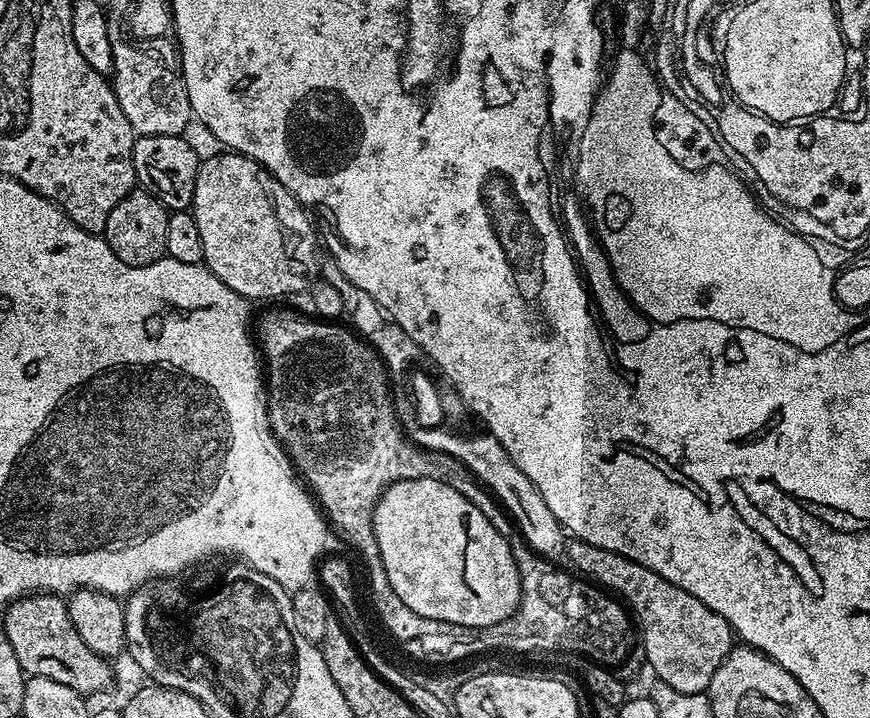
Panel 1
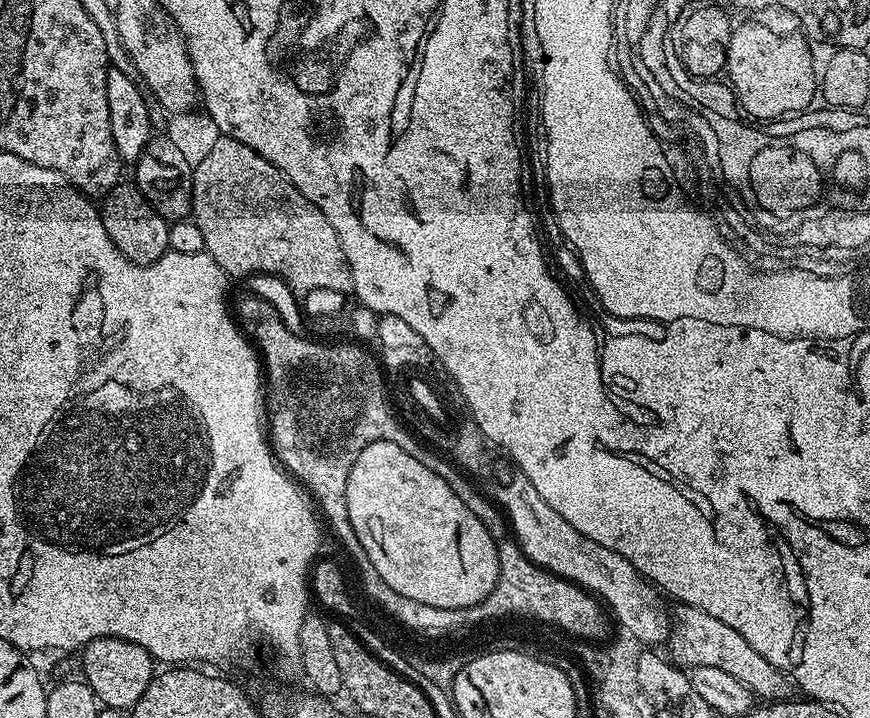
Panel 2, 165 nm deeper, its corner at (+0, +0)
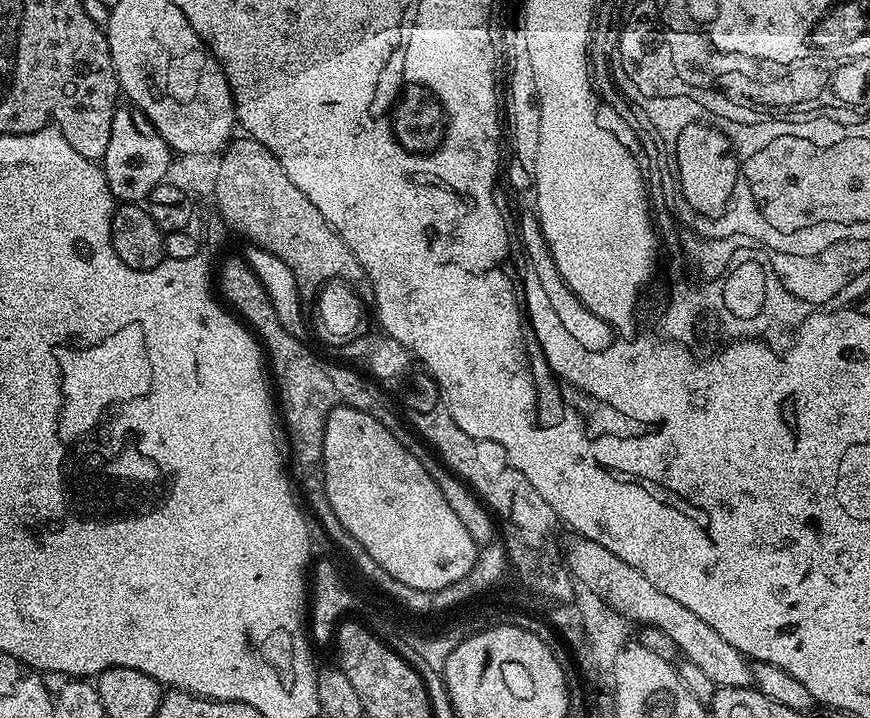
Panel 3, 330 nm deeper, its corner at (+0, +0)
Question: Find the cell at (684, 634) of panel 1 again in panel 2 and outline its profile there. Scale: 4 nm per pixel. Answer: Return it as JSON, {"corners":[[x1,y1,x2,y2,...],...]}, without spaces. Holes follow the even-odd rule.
{"corners":[[677,603,675,607,676,617,671,617,666,641,671,663,684,670,698,667,724,670,764,702,783,702,793,695,794,685,788,675,766,662,766,658,762,658,762,654,758,654,758,650,754,650,754,646,750,646,750,642,746,642,738,630,726,626,718,618,710,618,710,614,702,610,691,608,689,604]]}

